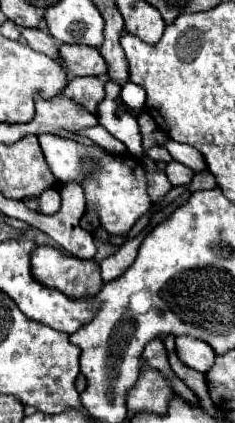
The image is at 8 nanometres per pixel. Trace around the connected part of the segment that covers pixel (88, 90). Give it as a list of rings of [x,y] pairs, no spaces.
[[[93,76],[71,78],[71,80],[67,82],[67,86],[63,88],[61,94],[73,98],[77,104],[83,104],[89,112],[95,114],[97,104],[105,98],[103,80],[101,80],[101,78],[93,78]]]

